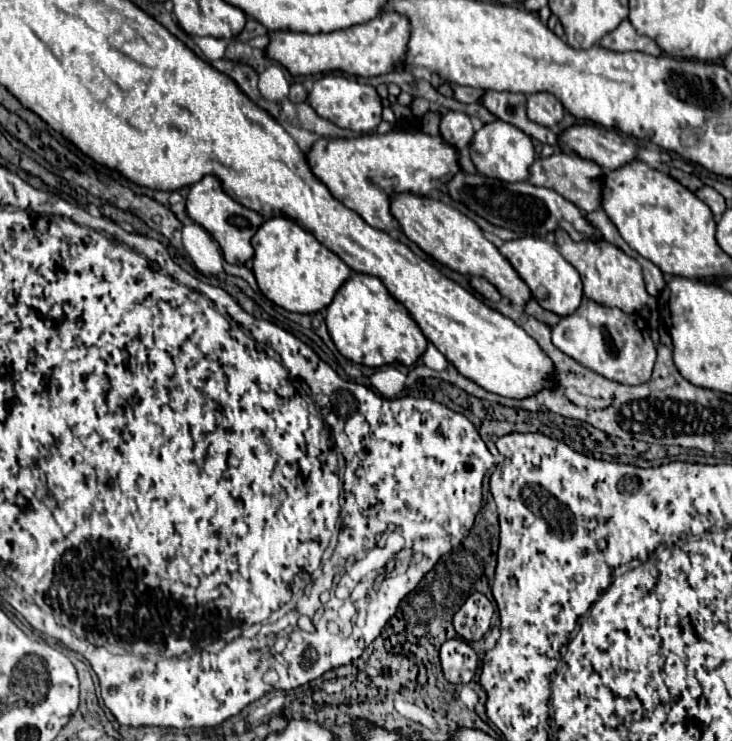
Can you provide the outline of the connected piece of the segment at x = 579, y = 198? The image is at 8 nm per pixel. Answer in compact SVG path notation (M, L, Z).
M555 152L549 158L537 158L529 168L529 184L555 190L565 200L577 204L583 212L593 212L601 206L601 176L603 170L595 162L565 152Z

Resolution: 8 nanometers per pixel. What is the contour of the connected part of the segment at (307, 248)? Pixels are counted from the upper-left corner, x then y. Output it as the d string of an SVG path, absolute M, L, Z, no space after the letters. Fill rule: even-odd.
M287 218L265 220L255 236L253 244L253 274L257 278L259 290L277 306L289 312L311 314L329 306L333 294L341 288L345 278L351 276L349 266L337 258L331 250L321 246L309 232Z

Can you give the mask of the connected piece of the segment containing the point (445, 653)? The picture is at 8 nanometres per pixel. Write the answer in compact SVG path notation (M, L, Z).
M453 638L441 646L441 666L449 682L467 684L477 670L477 654L465 640Z

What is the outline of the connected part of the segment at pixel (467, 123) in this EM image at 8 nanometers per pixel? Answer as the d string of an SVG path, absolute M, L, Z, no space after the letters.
M447 112L441 120L441 138L457 148L457 150L463 150L465 146L469 146L471 138L473 138L475 130L471 126L471 120L467 114L463 112Z

